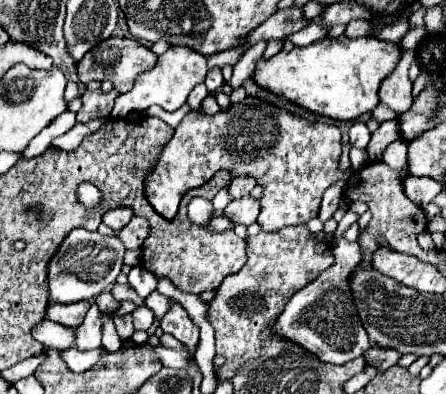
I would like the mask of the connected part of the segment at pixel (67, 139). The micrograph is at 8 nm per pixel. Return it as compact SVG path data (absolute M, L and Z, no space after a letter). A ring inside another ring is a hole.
M93 119L89 123L77 123L71 131L67 131L61 137L57 137L53 145L59 147L59 149L65 149L65 151L73 151L73 149L77 149L81 145L81 141L83 141L85 135L95 133L105 121L109 121L109 119Z

